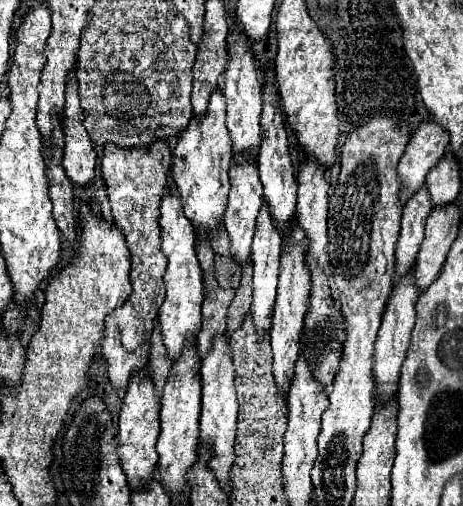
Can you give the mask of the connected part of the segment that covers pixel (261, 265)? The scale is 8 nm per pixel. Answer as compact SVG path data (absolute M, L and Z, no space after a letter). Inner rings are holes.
M265 201L261 207L261 213L257 215L257 229L253 237L253 247L251 247L251 259L253 259L253 303L251 303L251 313L253 321L257 327L259 339L265 337L265 333L271 327L271 313L273 313L273 303L277 295L277 277L279 277L279 255L281 255L281 235L273 231L273 219L269 219L269 211L265 211Z

